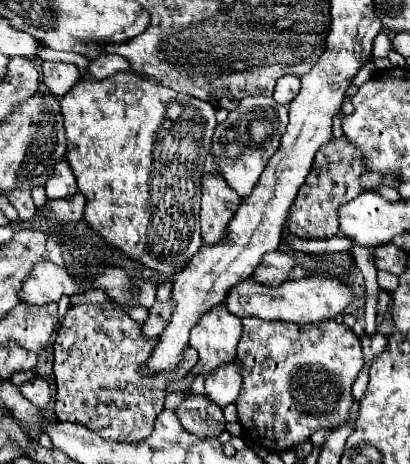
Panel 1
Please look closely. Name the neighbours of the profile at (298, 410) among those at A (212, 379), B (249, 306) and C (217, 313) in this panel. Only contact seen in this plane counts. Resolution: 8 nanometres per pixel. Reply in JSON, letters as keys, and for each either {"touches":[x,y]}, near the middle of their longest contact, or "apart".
{"A":{"touches":[240,380]},"B":{"touches":[286,321]},"C":{"touches":[239,339]}}

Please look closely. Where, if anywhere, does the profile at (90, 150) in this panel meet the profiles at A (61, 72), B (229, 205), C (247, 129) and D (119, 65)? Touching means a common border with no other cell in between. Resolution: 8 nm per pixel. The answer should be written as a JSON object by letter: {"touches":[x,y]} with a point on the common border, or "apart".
{"A":{"touches":[71,88]},"B":{"touches":[199,210]},"C":{"touches":[211,138]},"D":{"touches":[123,72]}}

